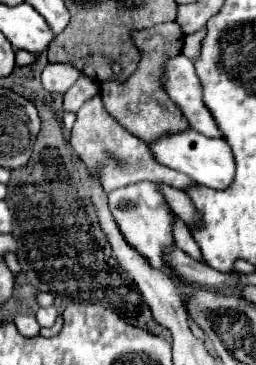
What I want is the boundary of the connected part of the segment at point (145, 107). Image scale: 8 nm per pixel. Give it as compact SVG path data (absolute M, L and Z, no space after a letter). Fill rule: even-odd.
M162 23L162 25L150 27L150 29L136 31L132 37L134 37L134 43L138 45L138 49L142 51L142 63L138 65L136 73L132 73L124 83L120 83L116 79L100 83L100 93L104 97L104 105L106 105L108 113L112 117L116 117L116 121L122 127L126 127L132 135L150 143L152 139L158 139L160 135L166 135L168 131L184 131L184 127L190 127L188 121L184 119L180 107L178 107L178 111L174 111L176 103L168 97L164 83L162 83L162 71L164 71L166 63L168 63L168 59L182 53L186 35L180 31L178 23Z

